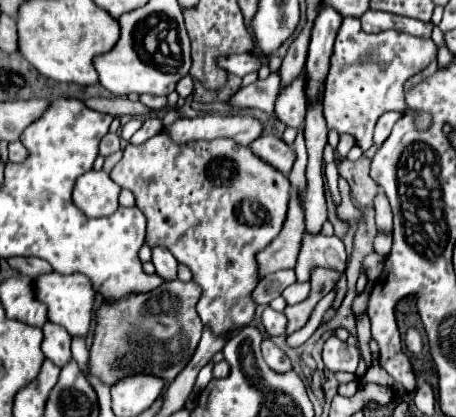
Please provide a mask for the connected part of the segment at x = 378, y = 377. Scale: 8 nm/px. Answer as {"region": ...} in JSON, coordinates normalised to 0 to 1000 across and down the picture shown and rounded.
{"region":[[[816,849],[818,873],[805,885],[800,902],[792,909],[796,921],[820,918],[846,928],[860,928],[866,918],[864,909],[838,882],[831,880],[829,851]]]}

